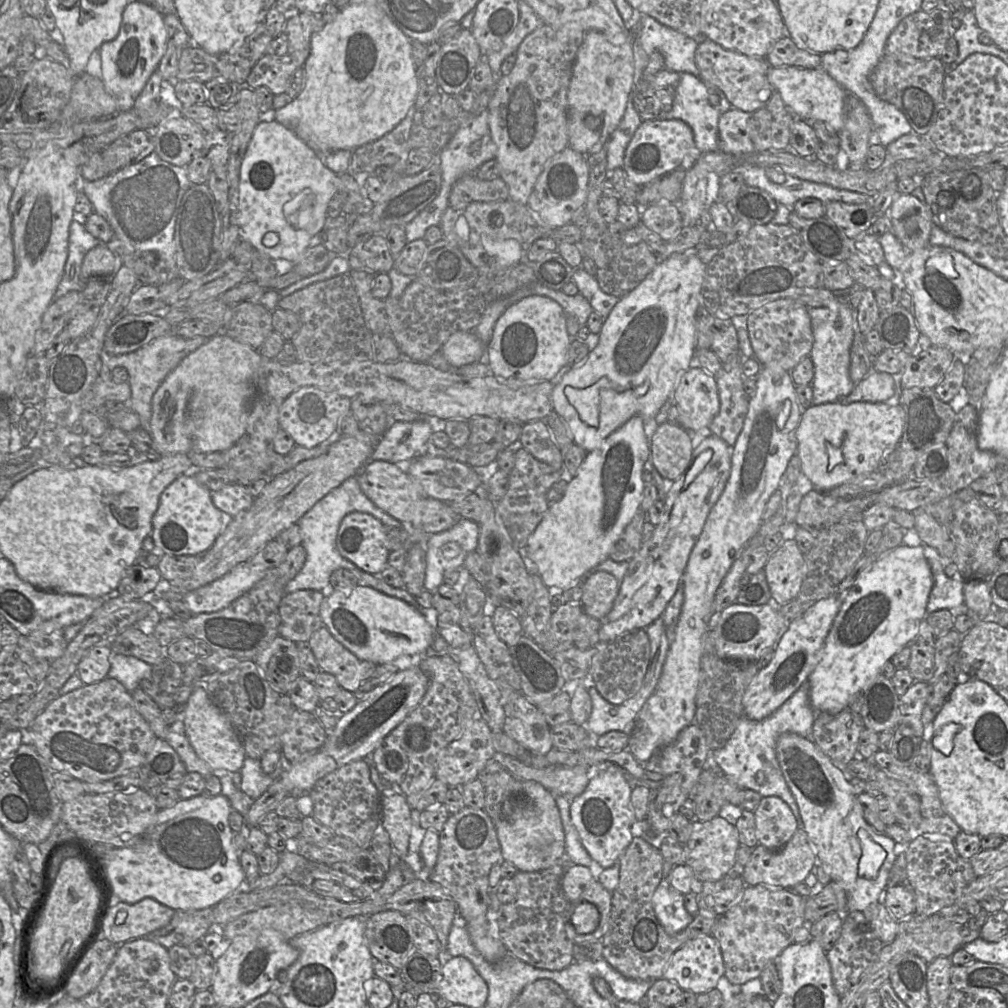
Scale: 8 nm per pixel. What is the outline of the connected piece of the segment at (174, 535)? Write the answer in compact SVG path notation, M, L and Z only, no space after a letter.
M180 475L161 493L152 519L150 536L157 555L201 555L208 551L221 533L221 512L213 503L211 491L194 477Z

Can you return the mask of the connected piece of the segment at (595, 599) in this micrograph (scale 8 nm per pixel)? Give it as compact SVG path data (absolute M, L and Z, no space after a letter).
M593 570L582 580L582 610L602 621L612 610L619 593L618 580L606 571Z

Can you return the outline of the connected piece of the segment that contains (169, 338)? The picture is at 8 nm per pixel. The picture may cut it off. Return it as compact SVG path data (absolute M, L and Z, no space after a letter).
M175 334L160 336L135 352L109 357L108 369L122 367L128 372L131 390L129 409L138 415L141 424L148 422L152 416L152 399L161 383L183 358L198 349L206 340L204 337L184 338Z

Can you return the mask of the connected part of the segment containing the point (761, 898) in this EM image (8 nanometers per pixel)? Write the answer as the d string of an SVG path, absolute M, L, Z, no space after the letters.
M746 885L740 900L723 915L717 917L713 936L717 940L724 966L724 976L732 985L744 986L758 979L764 966L774 962L782 951L794 943L795 932L805 923L805 898L793 892L793 889L774 889L764 885Z

